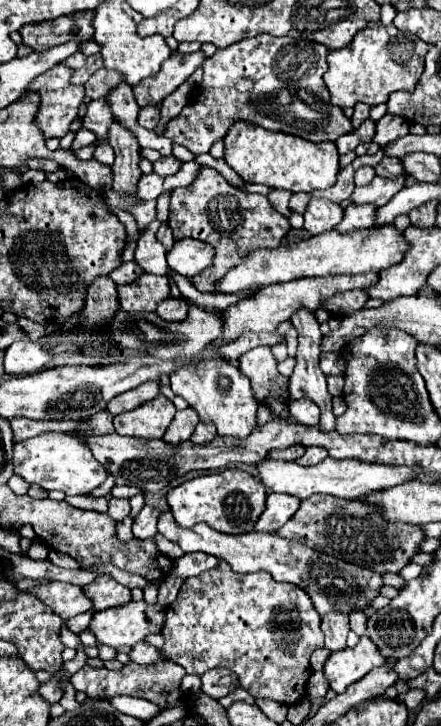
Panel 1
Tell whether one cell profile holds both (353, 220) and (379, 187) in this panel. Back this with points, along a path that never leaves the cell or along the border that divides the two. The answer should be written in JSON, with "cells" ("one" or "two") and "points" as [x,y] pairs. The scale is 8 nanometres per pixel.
{"cells":"two","points":[[352,201],[354,201],[356,204],[370,203],[371,205],[376,205],[379,207]]}

